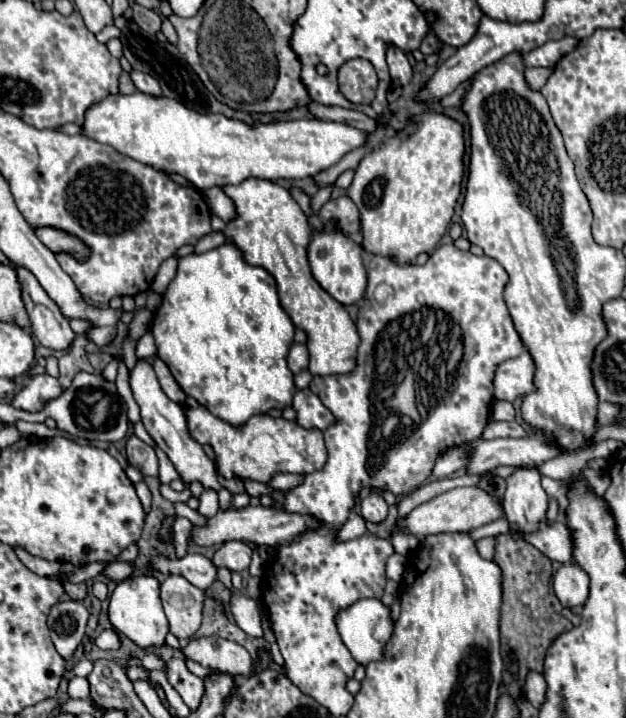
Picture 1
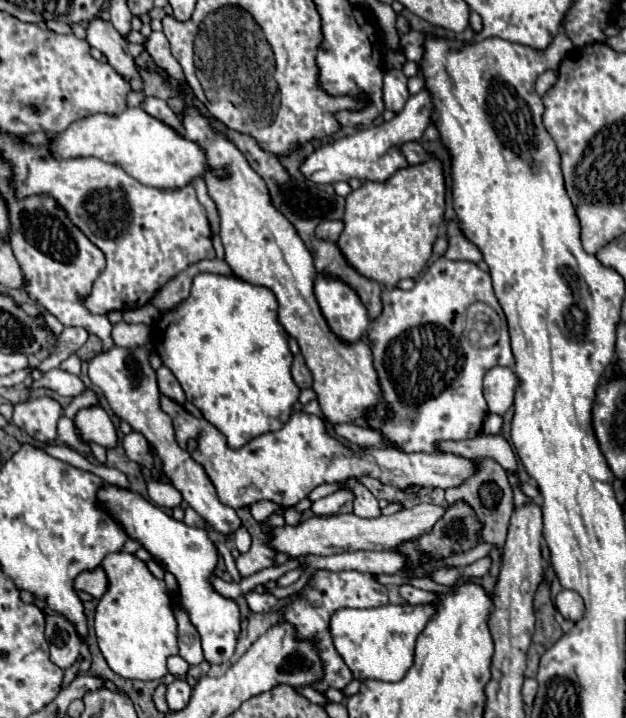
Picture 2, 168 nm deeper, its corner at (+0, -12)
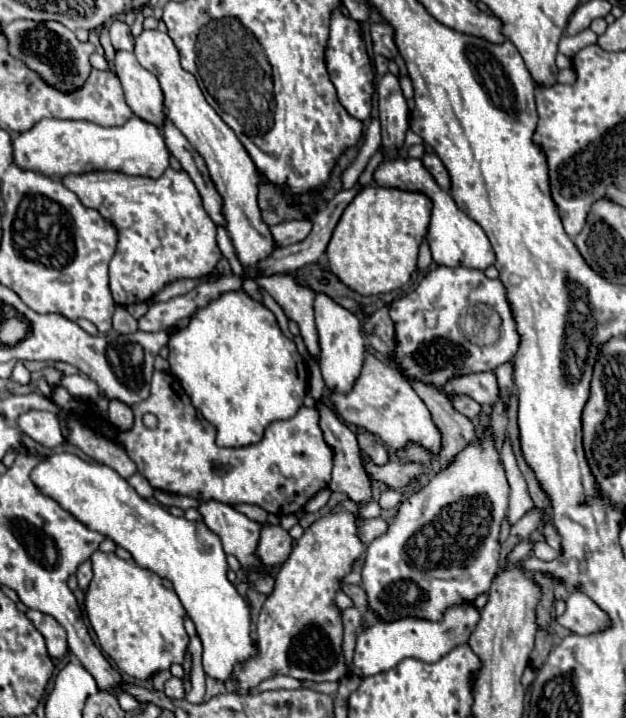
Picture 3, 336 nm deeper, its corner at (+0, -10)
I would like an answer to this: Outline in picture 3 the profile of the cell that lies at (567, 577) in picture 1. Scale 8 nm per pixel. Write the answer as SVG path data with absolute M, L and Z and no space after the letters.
M571 592L565 604L567 604L567 610L563 618L559 618L559 624L563 624L575 634L585 636L585 634L603 630L609 624L609 620L605 618L605 612L589 596L581 592Z

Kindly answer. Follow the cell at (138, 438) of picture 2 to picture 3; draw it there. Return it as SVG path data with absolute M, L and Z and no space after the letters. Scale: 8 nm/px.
M117 400L109 402L107 420L121 432L127 432L127 430L133 428L133 412L131 412L131 408L125 406L123 402L117 402Z

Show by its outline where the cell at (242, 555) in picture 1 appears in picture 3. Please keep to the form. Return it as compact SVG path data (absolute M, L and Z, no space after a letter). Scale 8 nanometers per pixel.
M265 522L263 528L261 528L261 538L259 538L255 556L267 568L279 566L279 564L283 564L289 558L291 542L293 540L291 540L289 532L285 532L277 524L267 524Z

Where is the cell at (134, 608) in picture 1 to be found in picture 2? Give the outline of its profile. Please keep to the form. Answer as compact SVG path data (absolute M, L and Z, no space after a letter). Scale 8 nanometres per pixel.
M133 554L105 556L101 568L107 576L107 592L95 608L95 634L99 648L113 672L131 680L159 680L167 674L167 658L177 654L177 620L163 580L157 580L147 564Z

